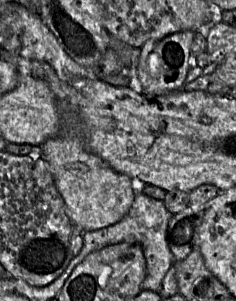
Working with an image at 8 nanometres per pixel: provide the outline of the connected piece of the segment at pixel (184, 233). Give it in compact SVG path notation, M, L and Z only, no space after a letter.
M205 207L200 211L185 210L173 214L169 221L166 240L176 262L185 259L193 250L198 249L199 229Z

